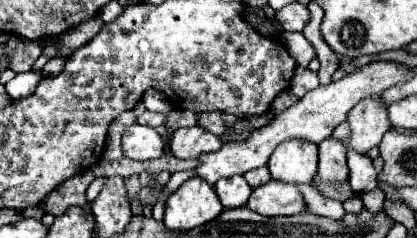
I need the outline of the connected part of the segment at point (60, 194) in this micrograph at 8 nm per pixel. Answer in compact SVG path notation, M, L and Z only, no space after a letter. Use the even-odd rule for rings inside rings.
M83 171L83 173L77 173L75 177L67 179L67 181L63 181L41 201L41 209L55 215L55 217L63 215L67 209L77 207L77 205L81 209L85 209L85 205L89 205L85 191L93 179L95 177L91 171Z

